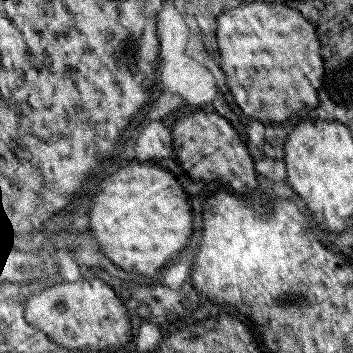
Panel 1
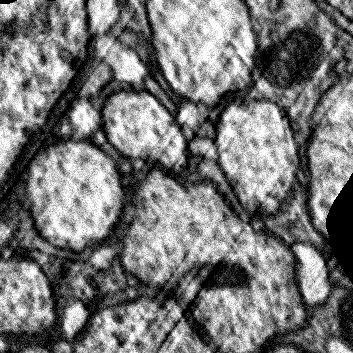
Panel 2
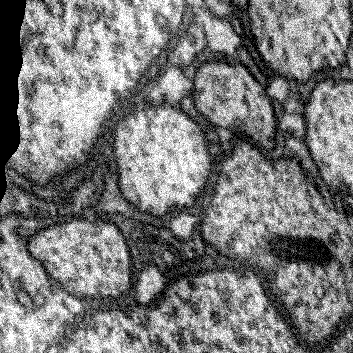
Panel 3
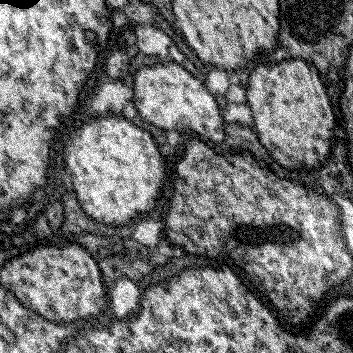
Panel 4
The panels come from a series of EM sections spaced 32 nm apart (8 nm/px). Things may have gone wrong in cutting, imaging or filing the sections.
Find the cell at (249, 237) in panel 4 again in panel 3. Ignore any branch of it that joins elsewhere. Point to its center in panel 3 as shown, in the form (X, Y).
(319, 260)

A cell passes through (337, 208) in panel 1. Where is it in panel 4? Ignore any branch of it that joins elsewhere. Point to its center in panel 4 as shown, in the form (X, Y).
(293, 118)

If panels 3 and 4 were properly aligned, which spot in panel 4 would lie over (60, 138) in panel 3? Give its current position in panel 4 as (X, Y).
(10, 167)

